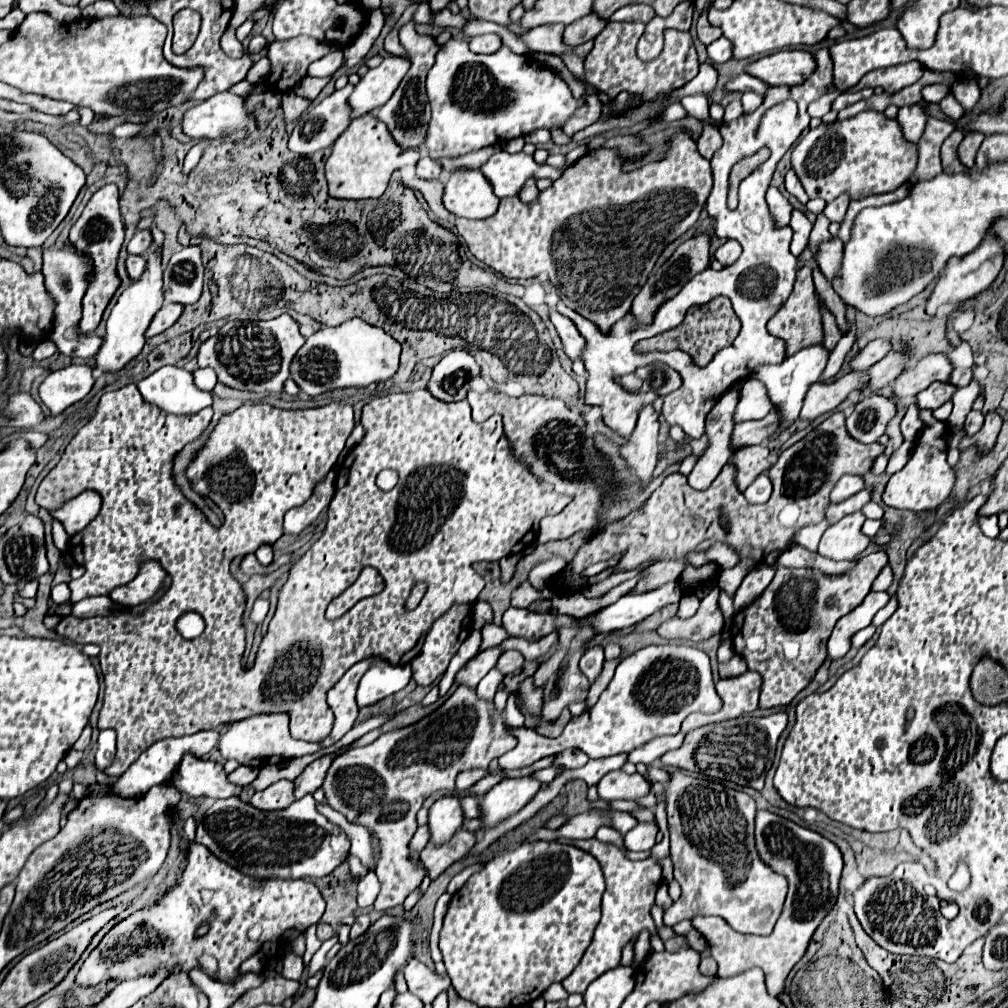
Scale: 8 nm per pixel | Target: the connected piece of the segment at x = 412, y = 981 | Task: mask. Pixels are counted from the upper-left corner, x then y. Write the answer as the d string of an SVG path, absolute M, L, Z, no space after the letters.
M415 958L403 968L403 974L407 980L409 992L419 996L425 1004L431 1004L441 990L451 987L448 976L439 976L437 972L429 970L425 964L421 964Z

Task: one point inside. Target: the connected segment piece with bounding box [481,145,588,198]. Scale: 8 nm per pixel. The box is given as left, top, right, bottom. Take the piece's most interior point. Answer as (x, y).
(507, 173)

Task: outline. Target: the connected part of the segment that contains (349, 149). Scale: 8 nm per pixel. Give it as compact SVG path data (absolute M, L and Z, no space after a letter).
M367 112L367 116L353 120L333 144L333 152L325 164L329 194L349 200L379 198L385 192L387 182L395 170L401 170L403 177L414 178L419 158L419 148L403 148L401 144L397 144L391 132L387 132L387 126L379 122L373 112Z

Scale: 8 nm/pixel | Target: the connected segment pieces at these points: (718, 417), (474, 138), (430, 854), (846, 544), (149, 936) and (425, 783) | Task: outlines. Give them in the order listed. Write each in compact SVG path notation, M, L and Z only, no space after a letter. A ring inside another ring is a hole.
M731 388L717 400L715 408L711 408L711 412L707 414L705 430L707 430L709 446L695 464L693 472L687 476L689 484L695 490L705 490L717 478L723 464L733 456L731 432L735 428L733 414L737 404L739 404L739 390Z
M453 38L441 46L437 60L427 74L427 98L431 106L431 120L427 126L425 146L431 158L459 158L489 144L501 144L517 136L527 136L537 128L563 128L565 122L585 106L583 98L575 98L567 82L539 64L533 58L515 54L507 46L501 46L495 54L475 54L469 50L465 38Z
M457 830L455 836L443 846L431 846L431 844L425 846L425 850L421 852L421 862L429 870L431 880L435 880L441 872L445 872L453 862L461 860L471 850L473 844L475 844L473 832Z
M853 512L829 526L819 542L819 554L831 560L853 560L859 556L871 544L871 538L861 532L865 520L861 512Z
M191 842L187 848L181 850L181 854L185 856L187 864L177 884L171 890L167 890L157 902L143 906L125 920L117 922L117 926L113 926L105 934L99 946L83 962L81 970L75 976L75 986L95 986L101 984L103 980L115 980L115 982L135 980L139 976L151 976L159 968L179 968L187 974L197 968L213 980L219 980L223 984L233 984L241 976L239 972L241 964L253 954L257 954L267 940L279 940L279 936L287 928L297 928L303 932L307 926L319 922L325 912L325 900L319 894L317 886L309 880L281 880L281 878L257 880L239 874L235 868L227 866L227 862L219 860L215 854L211 854L197 842ZM203 924L209 926L209 932L203 936L195 936L195 932Z
M459 686L435 712L421 718L419 722L385 732L369 746L353 748L331 762L323 782L325 802L337 812L341 812L347 820L353 820L355 824L361 824L365 828L373 828L381 840L383 852L377 864L377 878L381 882L381 892L375 900L375 910L385 912L391 910L393 906L403 904L405 898L423 880L423 866L419 870L417 864L413 864L409 858L409 840L417 830L415 814L423 806L423 800L441 788L455 788L455 778L459 772L473 768L487 768L491 760L509 752L511 748L515 748L515 744L517 744L515 736L505 732L505 720L501 714L497 714L493 702L479 700L475 696L475 690Z

